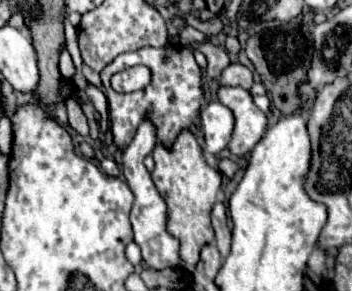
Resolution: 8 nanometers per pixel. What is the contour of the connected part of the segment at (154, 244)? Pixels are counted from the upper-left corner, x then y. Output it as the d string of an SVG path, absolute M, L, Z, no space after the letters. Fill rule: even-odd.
M148 112L136 130L136 136L132 138L132 142L126 146L126 150L122 154L122 172L126 176L130 190L134 192L134 206L132 206L132 214L130 214L130 222L134 228L134 242L140 246L146 266L150 266L154 270L162 270L162 268L178 268L182 262L178 256L178 246L180 246L178 240L174 240L166 232L166 204L160 198L160 194L150 178L150 172L142 164L144 156L154 150L156 142L158 142L156 126L154 126L150 112Z

